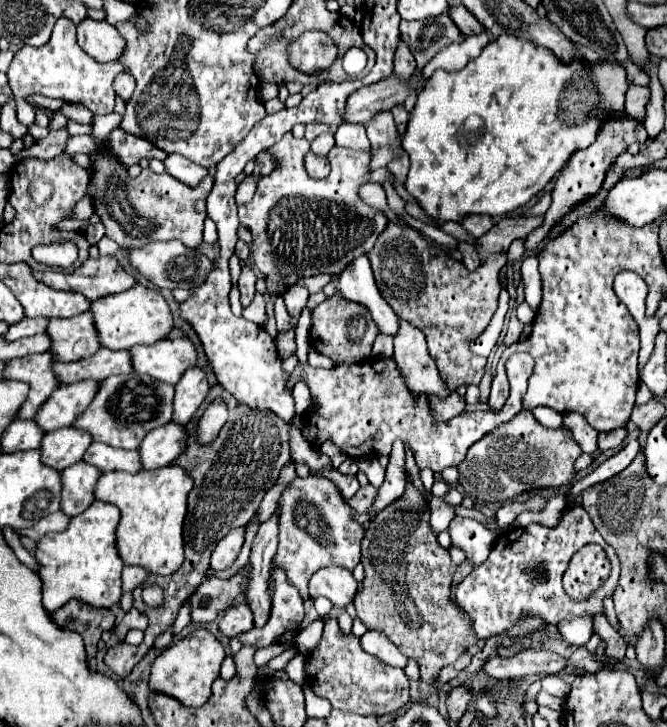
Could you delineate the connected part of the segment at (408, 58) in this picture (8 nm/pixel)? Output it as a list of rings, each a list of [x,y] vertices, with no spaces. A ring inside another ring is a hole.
[[[399,39],[399,45],[397,45],[397,51],[395,51],[395,71],[399,77],[409,77],[413,71],[415,71],[415,59],[409,51],[409,47],[405,45],[403,39]]]

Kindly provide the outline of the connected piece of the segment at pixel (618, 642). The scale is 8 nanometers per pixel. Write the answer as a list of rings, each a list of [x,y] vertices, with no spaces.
[[[596,615],[594,617],[593,628],[598,635],[606,642],[607,655],[613,659],[623,659],[625,657],[625,639],[623,635],[613,628],[604,615]]]

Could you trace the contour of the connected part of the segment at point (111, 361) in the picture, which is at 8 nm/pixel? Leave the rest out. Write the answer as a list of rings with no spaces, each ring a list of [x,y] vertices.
[[[101,347],[93,357],[73,363],[57,363],[55,373],[63,383],[77,383],[83,379],[103,381],[109,375],[133,373],[133,361],[129,351],[111,351],[107,347]]]

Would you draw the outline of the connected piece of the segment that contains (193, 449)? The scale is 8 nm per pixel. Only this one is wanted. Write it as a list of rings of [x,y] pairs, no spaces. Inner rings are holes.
[[[221,385],[213,387],[213,399],[225,401],[229,407],[229,419],[221,427],[217,439],[213,443],[201,445],[199,441],[189,439],[187,451],[175,461],[175,465],[181,465],[195,481],[191,493],[189,493],[189,513],[185,517],[185,561],[179,571],[167,577],[153,575],[149,583],[161,583],[163,589],[163,605],[161,607],[149,607],[139,597],[139,587],[133,591],[135,603],[133,607],[139,609],[149,617],[149,629],[145,629],[145,639],[141,645],[129,645],[129,643],[117,643],[123,647],[111,647],[105,655],[105,663],[119,675],[125,677],[131,673],[131,669],[143,659],[143,655],[153,647],[153,641],[175,621],[183,601],[201,585],[205,571],[209,569],[209,557],[215,549],[215,545],[235,527],[247,525],[249,519],[259,509],[259,503],[263,501],[263,495],[275,485],[279,477],[279,469],[291,461],[289,455],[289,431],[291,423],[281,421],[275,413],[249,409],[247,405],[241,405],[235,401],[235,397],[223,389]]]

